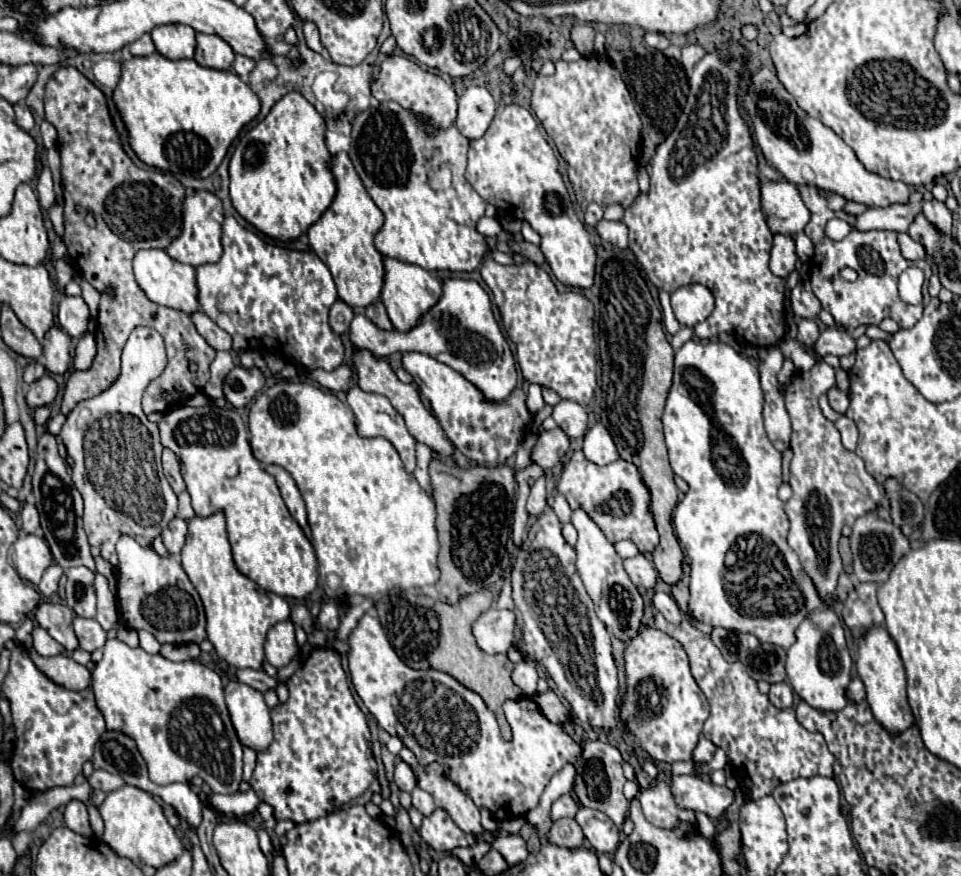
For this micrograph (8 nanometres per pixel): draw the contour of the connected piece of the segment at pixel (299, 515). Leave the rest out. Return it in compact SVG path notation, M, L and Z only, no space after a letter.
M268 464L268 466L264 466L264 470L266 470L270 476L276 478L276 484L278 484L278 488L280 488L280 492L282 492L282 498L284 498L290 514L296 518L296 522L298 522L304 530L308 530L306 506L304 506L304 500L302 500L302 496L300 496L300 490L298 490L294 478L292 478L284 468L280 468L280 466Z

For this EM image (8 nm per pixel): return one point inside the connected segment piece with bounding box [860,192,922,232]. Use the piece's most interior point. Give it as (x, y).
(898, 217)

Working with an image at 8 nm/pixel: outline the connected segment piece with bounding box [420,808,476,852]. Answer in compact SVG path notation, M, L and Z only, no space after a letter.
M436 810L432 816L424 818L422 828L420 828L422 840L432 846L436 852L452 852L458 846L470 848L476 844L476 838L462 832L452 818L444 810Z

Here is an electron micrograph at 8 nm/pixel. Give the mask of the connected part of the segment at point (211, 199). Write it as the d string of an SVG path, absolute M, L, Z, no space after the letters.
M188 192L186 200L184 200L184 228L182 234L170 244L170 248L166 250L168 256L172 256L174 260L182 262L182 264L190 264L190 266L202 266L202 264L212 264L216 260L220 260L222 256L222 202L218 196L210 194L210 192Z

